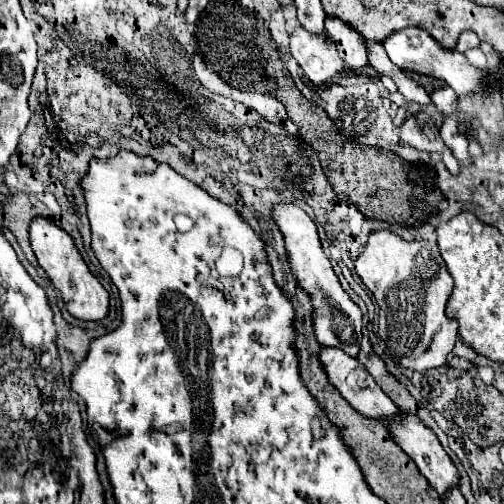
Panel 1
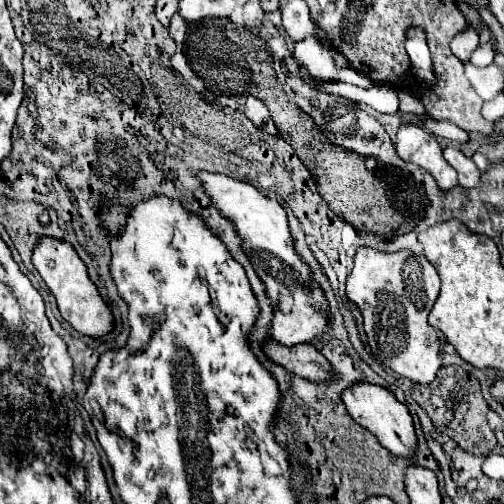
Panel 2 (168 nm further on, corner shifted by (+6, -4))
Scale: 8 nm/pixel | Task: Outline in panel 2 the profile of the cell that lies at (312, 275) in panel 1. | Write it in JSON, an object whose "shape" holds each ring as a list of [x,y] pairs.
{"shape":[[[199,170],[197,180],[201,182],[205,194],[209,194],[213,206],[217,206],[219,214],[233,222],[237,236],[241,238],[241,250],[247,254],[257,276],[265,284],[265,294],[273,304],[269,336],[285,346],[303,344],[319,336],[329,324],[327,300],[321,288],[311,280],[307,264],[299,260],[299,254],[293,248],[283,206],[277,200],[267,198],[253,184],[235,180],[225,174]]]}

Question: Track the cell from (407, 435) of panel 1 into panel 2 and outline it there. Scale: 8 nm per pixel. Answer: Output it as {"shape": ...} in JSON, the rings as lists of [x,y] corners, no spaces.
{"shape":[[[355,382],[349,388],[345,388],[341,392],[341,400],[347,408],[347,412],[351,414],[351,418],[361,424],[363,428],[371,430],[379,442],[395,456],[411,456],[415,452],[415,430],[413,430],[413,418],[409,414],[409,410],[405,408],[405,404],[401,404],[391,390],[377,386],[377,384],[367,384],[367,382]]]}

